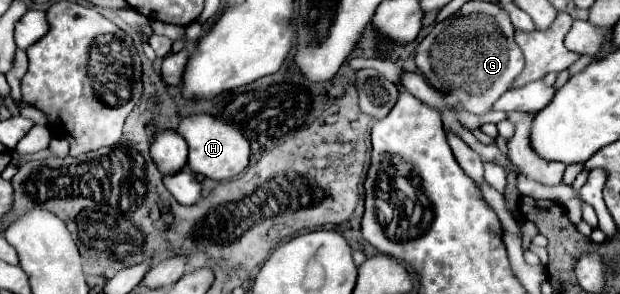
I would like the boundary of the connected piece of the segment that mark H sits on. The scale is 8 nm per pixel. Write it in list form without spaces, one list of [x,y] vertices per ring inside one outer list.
[[[190,115],[184,117],[178,125],[178,133],[186,139],[190,153],[188,153],[188,165],[194,173],[202,173],[210,179],[224,181],[230,177],[236,177],[240,171],[246,169],[248,157],[250,157],[250,143],[246,137],[232,125],[226,125],[210,115]]]

